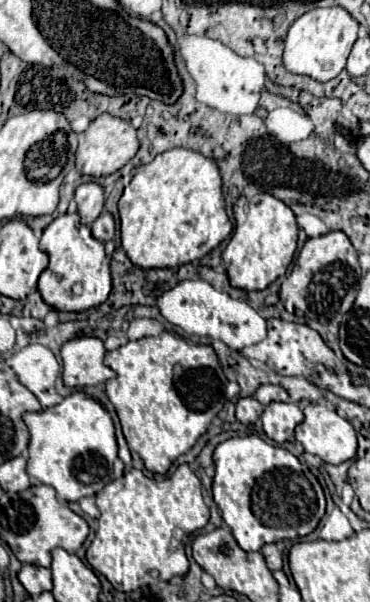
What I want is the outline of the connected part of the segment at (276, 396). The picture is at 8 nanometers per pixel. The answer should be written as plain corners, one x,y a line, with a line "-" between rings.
267,383
255,391
255,399
259,399
263,405
267,405
271,401
289,401
289,393
281,385

